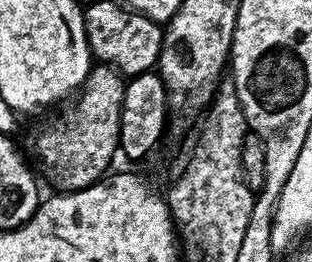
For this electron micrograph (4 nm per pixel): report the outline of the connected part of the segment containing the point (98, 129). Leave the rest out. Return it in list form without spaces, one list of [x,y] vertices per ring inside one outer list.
[[[94,65],[76,95],[77,103],[66,114],[59,115],[54,126],[38,132],[37,154],[62,191],[91,186],[110,169],[109,161],[119,150],[117,141],[125,84],[126,79],[113,66]]]

